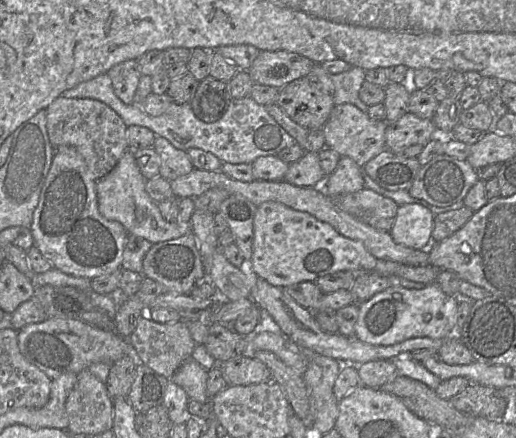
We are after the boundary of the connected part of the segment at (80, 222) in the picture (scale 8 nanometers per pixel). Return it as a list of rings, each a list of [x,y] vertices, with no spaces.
[[[71,146],[55,148],[52,164],[42,186],[30,230],[34,245],[53,268],[63,273],[88,278],[105,276],[122,266],[128,232],[124,226],[108,220],[98,210],[96,181],[92,178],[83,157]]]

